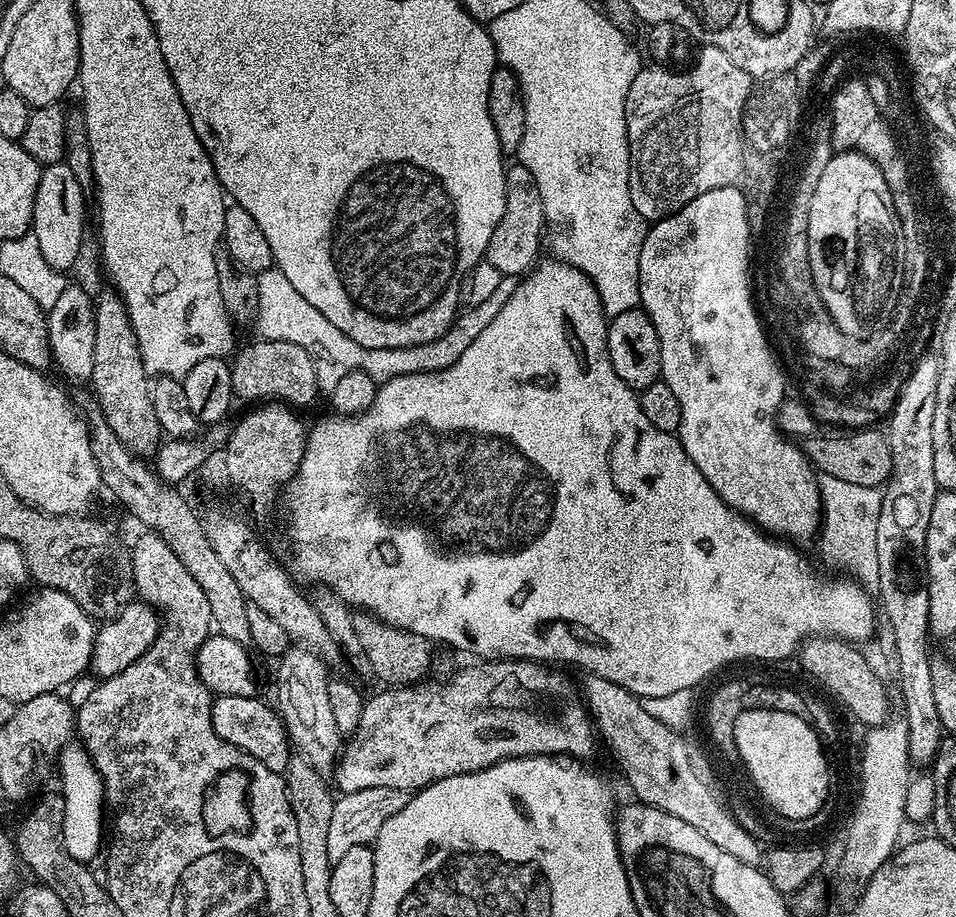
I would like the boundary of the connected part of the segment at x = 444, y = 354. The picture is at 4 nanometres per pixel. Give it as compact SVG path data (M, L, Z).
M285 283L282 290L284 292L261 291L260 311L258 313L258 325L260 324L259 335L265 340L281 340L282 342L294 342L294 346L302 346L306 354L316 364L316 377L321 389L325 393L331 394L334 386L347 373L353 370L368 373L373 380L383 382L391 376L401 376L411 372L439 372L442 368L448 368L459 356L494 322L498 310L506 306L510 298L510 291L501 290L490 294L490 298L482 298L475 301L471 306L465 307L463 311L453 320L451 326L430 344L415 344L409 348L378 348L370 349L358 346L354 338L346 338L338 326L333 326L326 317L322 315L322 310L314 310L294 286Z

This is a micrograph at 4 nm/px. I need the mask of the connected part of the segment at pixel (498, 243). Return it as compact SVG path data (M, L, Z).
M518 162L513 163L505 171L506 190L506 210L494 230L490 234L490 246L486 253L486 259L494 270L500 272L501 277L516 276L520 278L525 275L537 263L540 252L540 239L544 236L546 221L544 218L544 207L542 206L542 194L538 194L538 182L534 182L534 174L526 170Z

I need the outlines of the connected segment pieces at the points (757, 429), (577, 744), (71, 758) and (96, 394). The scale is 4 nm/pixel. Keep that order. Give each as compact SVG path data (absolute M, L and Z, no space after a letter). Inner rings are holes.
M739 187L706 190L706 194L694 198L690 204L681 204L680 209L674 214L655 221L645 236L645 245L642 246L642 254L638 263L641 284L640 304L654 322L654 330L658 330L662 383L670 386L670 390L674 390L674 394L682 406L682 422L680 423L678 439L681 446L686 450L690 462L694 462L694 466L698 466L698 470L702 470L706 482L710 482L710 486L714 486L714 490L718 494L718 498L722 498L722 502L726 502L736 512L740 512L757 528L788 542L800 542L796 540L808 540L812 535L813 538L821 531L822 517L818 476L801 449L780 431L777 417L774 415L779 412L780 404L786 397L786 391L784 391L785 373L782 371L781 361L766 335L761 313L758 311L757 305L754 303L753 293L750 291L750 255L745 251L745 245L749 241L747 202L741 196Z
M490 660L487 662L472 662L469 668L456 672L445 684L437 688L420 688L424 686L388 686L377 696L369 695L364 702L362 710L362 722L358 722L358 730L347 737L343 745L339 760L336 761L334 777L336 776L335 787L341 793L361 792L371 788L389 788L390 790L402 790L406 794L415 793L417 790L432 784L442 778L460 776L464 772L481 772L492 764L503 760L513 760L519 756L555 756L557 758L585 758L592 752L592 740L594 741L594 725L588 714L587 707L582 699L581 693L572 684L567 684L562 677L551 667L540 662L531 660Z
M69 742L60 751L60 789L59 795L65 802L65 820L62 826L65 848L74 858L92 862L96 855L101 855L102 845L106 840L106 801L104 783L84 749L83 743Z
M109 288L97 294L94 310L94 367L90 381L93 397L99 402L110 428L127 448L138 456L153 455L161 443L162 433L150 402L151 385L124 300L115 289Z

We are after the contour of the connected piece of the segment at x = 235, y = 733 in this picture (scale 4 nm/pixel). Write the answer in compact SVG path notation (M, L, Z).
M216 696L212 701L212 728L226 742L258 758L262 766L270 766L270 770L284 774L292 761L294 748L279 711L268 704L263 704L256 696Z

